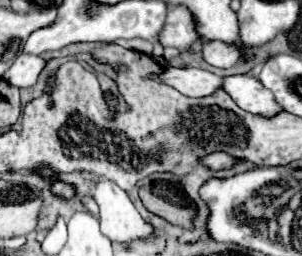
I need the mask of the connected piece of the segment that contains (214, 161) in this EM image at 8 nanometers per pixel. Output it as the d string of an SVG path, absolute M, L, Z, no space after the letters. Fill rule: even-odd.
M215 153L215 155L207 155L207 159L203 159L203 165L211 167L211 169L227 169L231 165L235 165L239 159L231 159L231 155L227 153Z

